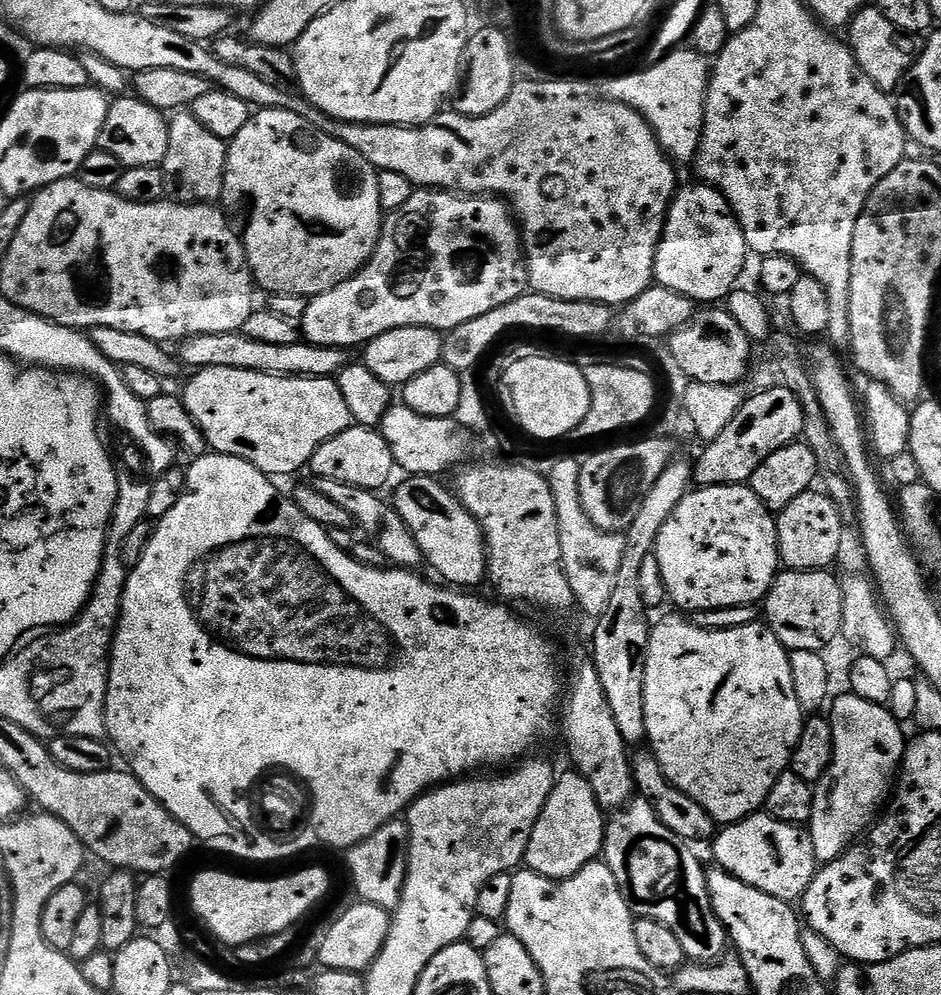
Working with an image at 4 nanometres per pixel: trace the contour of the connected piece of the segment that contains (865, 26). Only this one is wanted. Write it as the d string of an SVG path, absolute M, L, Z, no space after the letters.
M876 6L862 9L848 23L846 43L852 49L858 66L862 66L866 78L870 78L870 82L874 82L886 93L891 93L892 88L899 89L905 83L908 71L920 57L922 47L921 41L915 35L894 26L894 22L890 22L890 18L881 14Z

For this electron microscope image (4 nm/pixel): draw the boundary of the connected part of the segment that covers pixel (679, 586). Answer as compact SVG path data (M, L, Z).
M723 484L709 488L697 487L689 492L686 498L682 498L682 502L678 502L678 510L674 510L674 514L670 514L670 518L666 518L666 526L662 526L662 530L658 534L654 555L658 558L658 570L662 570L662 582L667 599L671 603L673 600L678 607L685 608L685 610L680 609L685 613L705 612L711 608L733 608L743 604L756 606L767 597L769 590L772 588L772 583L776 581L778 569L781 567L780 547L776 537L776 516L769 512L766 505L752 493L751 487L743 484Z

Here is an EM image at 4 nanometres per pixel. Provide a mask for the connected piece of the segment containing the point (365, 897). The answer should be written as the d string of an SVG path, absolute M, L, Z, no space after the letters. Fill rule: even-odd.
M403 819L389 820L370 838L347 849L348 872L361 901L395 910L400 904L404 879L408 873L408 826Z

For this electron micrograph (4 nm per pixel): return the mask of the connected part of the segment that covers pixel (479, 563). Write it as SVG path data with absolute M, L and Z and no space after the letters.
M408 476L396 488L396 500L394 507L396 512L406 522L410 534L414 534L414 542L424 555L424 564L432 567L439 579L445 585L457 590L476 590L481 583L485 583L488 574L488 544L484 540L484 531L480 523L466 510L466 506L460 501L451 487L443 488L439 479L431 476Z

